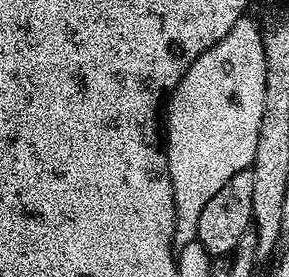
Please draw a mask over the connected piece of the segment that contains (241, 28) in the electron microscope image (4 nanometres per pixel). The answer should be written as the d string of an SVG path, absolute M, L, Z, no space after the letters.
M240 18L219 44L207 48L195 59L183 80L179 80L173 93L168 95L163 110L163 145L175 196L173 244L177 248L196 239L199 216L211 196L215 196L235 172L250 169L255 160L267 68L263 30L251 18Z

